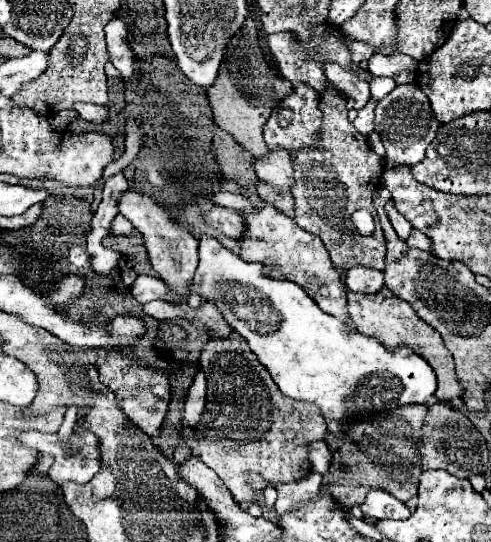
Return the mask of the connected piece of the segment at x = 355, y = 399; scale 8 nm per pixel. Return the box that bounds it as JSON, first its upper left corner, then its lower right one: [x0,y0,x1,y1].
[182,234,436,436]

